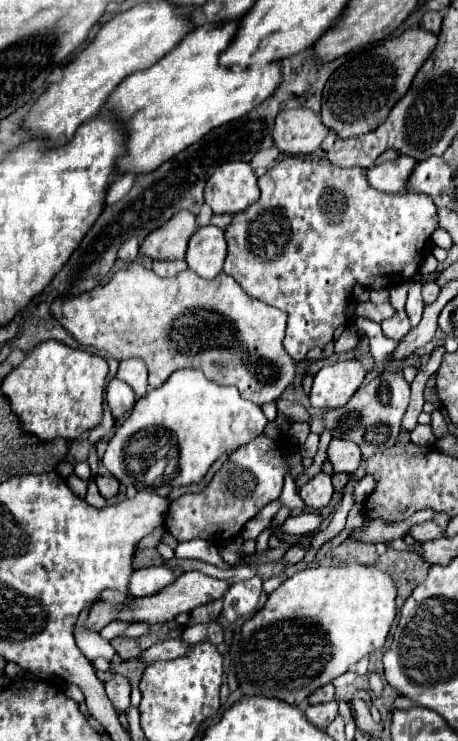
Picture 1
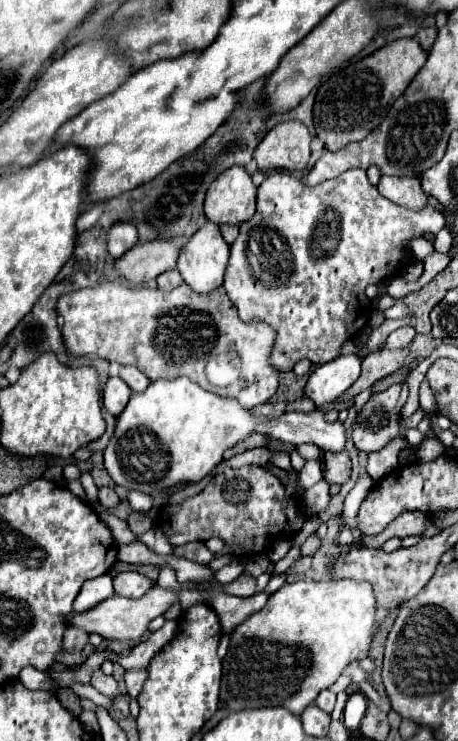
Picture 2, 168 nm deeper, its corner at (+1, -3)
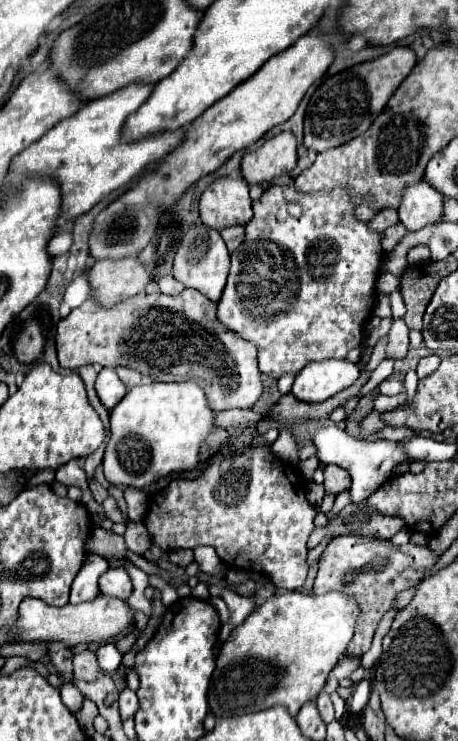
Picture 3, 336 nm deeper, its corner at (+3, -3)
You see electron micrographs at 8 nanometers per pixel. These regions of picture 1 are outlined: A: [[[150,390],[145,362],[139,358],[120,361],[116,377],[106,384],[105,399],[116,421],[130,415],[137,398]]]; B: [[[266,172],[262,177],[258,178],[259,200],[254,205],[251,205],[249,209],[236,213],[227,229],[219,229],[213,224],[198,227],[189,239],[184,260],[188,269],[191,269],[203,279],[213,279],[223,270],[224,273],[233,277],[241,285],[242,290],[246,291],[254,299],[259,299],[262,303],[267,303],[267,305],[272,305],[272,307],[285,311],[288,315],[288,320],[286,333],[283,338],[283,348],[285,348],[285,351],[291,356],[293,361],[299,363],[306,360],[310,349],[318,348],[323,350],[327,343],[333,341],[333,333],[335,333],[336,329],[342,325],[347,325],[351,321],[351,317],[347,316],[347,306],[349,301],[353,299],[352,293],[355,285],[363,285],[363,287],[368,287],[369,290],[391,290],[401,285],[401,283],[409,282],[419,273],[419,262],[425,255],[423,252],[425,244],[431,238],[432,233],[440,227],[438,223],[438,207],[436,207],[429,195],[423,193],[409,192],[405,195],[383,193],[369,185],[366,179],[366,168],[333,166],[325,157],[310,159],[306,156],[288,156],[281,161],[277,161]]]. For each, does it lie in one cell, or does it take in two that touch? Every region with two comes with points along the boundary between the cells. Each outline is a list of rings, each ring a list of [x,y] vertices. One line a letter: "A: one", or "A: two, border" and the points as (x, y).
A: two, border (115, 378), (122, 380), (138, 397)
B: two, border (224, 230), (226, 255), (222, 265), (223, 269)

